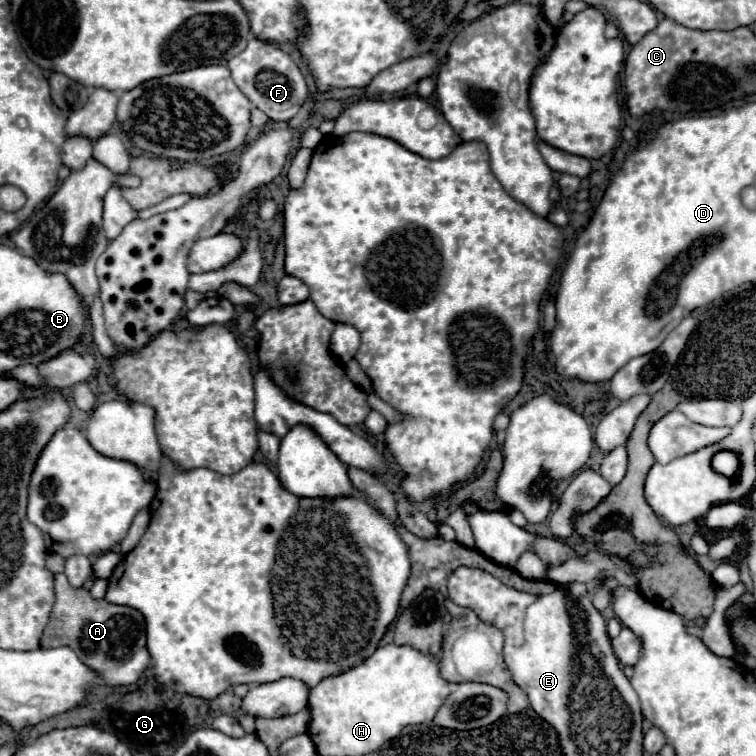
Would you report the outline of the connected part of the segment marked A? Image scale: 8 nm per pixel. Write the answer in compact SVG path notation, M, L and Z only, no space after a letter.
M56 574L54 588L56 604L40 640L40 648L72 648L76 656L104 680L106 686L134 684L150 662L142 614L138 610L134 612L134 608L130 606L116 606L106 600L92 598L86 588L70 586L64 574Z

